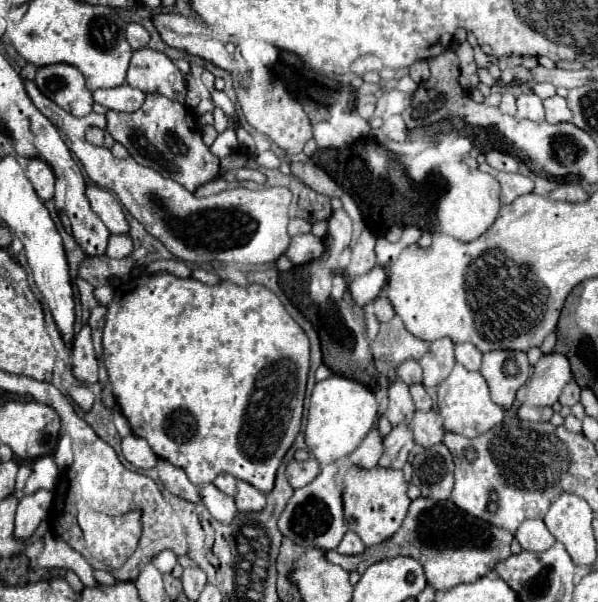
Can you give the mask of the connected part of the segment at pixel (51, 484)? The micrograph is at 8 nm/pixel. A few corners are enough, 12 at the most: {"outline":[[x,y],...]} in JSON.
{"outline":[[51,455],[35,461],[21,493],[55,491],[59,467]]}

